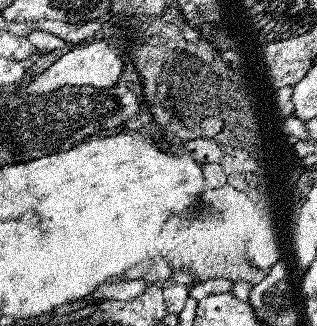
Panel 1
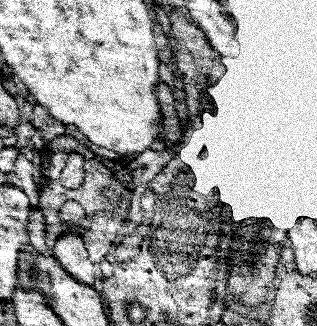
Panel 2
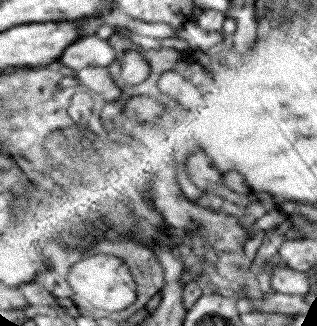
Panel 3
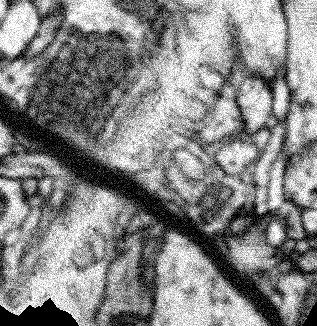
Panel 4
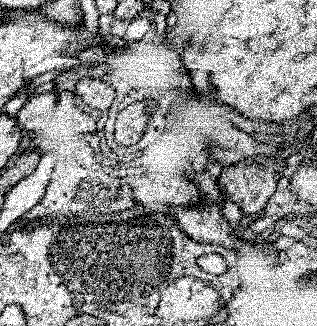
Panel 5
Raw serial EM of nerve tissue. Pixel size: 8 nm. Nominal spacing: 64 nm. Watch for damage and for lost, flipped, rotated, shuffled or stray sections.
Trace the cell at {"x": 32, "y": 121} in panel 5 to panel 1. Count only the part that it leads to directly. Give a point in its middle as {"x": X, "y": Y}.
{"x": 267, "y": 246}

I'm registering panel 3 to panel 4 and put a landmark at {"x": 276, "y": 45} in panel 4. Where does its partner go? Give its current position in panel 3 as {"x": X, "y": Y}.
{"x": 31, "y": 36}

